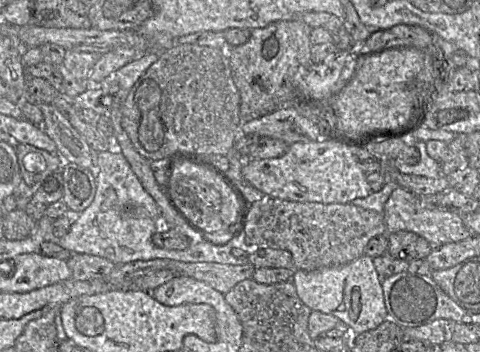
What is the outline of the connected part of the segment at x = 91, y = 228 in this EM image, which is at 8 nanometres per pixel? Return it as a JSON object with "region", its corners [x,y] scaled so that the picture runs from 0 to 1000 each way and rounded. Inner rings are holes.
{"region":[[[238,415],[213,432],[196,435],[196,486],[200,543],[188,582],[154,614],[146,656],[127,676],[98,659],[94,685],[104,685],[148,719],[185,722],[219,733],[240,753],[279,741],[354,736],[377,744],[448,744],[477,753],[513,753],[517,733],[494,733],[481,719],[490,702],[504,699],[504,668],[467,696],[448,696],[425,679],[396,693],[381,710],[352,710],[325,702],[317,670],[335,642],[333,597],[275,486],[269,463]]]}

